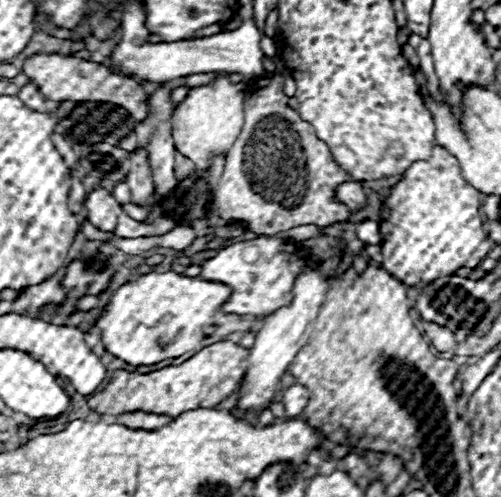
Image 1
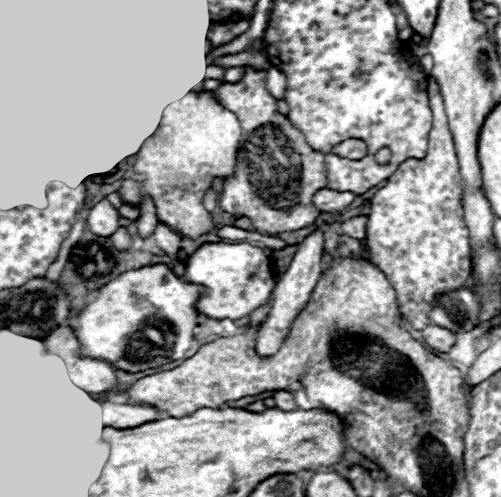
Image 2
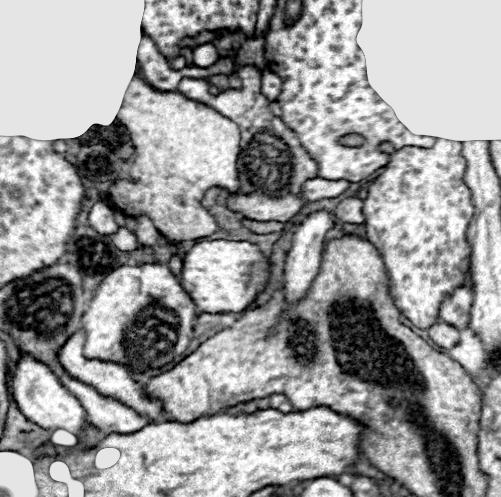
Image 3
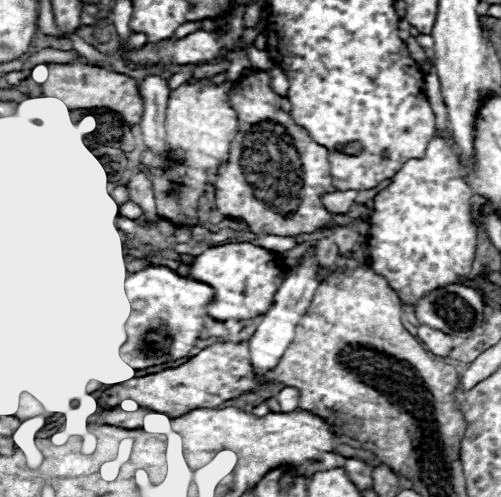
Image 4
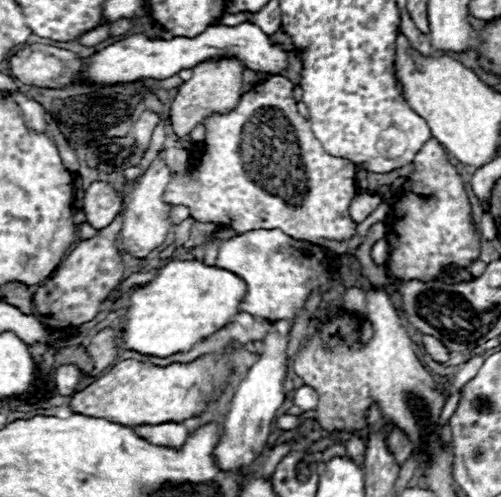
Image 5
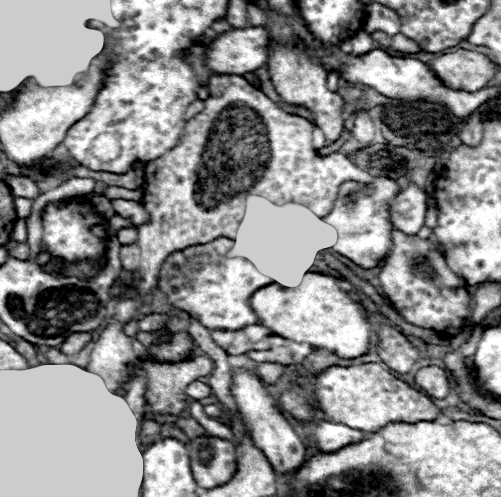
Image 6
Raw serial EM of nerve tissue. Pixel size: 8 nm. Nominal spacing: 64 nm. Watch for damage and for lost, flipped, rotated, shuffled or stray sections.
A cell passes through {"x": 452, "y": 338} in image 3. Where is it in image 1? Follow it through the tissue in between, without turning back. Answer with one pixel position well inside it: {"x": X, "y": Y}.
{"x": 445, "y": 340}

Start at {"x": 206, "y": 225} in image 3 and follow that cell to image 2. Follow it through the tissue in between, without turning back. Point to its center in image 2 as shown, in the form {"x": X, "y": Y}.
{"x": 195, "y": 140}

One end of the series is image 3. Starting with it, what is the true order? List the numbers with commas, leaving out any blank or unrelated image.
3, 2, 4, 1, 5, 6

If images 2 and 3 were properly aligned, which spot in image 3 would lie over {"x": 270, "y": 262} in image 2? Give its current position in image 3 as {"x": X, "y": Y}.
{"x": 271, "y": 256}

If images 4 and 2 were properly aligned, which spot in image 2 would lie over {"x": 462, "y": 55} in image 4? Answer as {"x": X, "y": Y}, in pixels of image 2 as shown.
{"x": 462, "y": 55}

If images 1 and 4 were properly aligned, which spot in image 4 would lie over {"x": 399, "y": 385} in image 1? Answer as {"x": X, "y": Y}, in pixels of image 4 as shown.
{"x": 392, "y": 387}

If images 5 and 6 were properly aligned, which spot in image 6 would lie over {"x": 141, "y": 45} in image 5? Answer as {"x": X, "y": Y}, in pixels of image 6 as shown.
{"x": 372, "y": 54}

